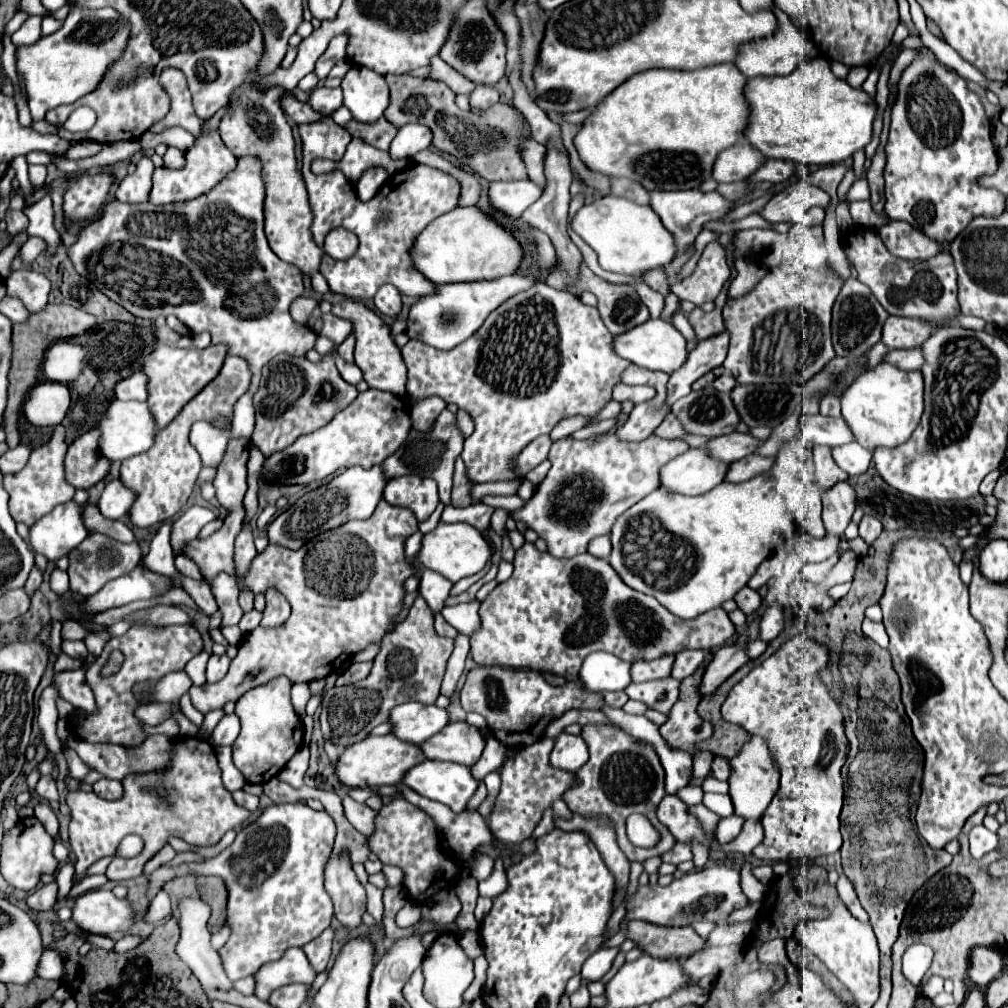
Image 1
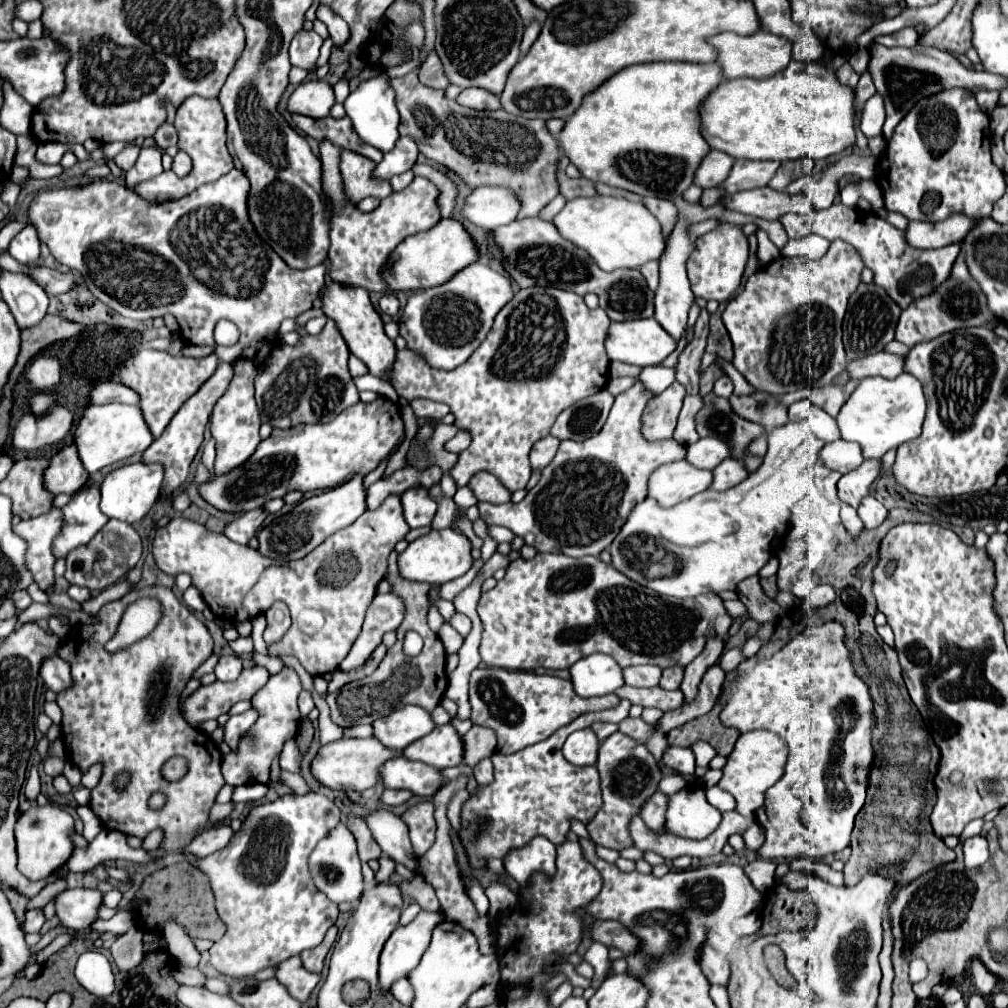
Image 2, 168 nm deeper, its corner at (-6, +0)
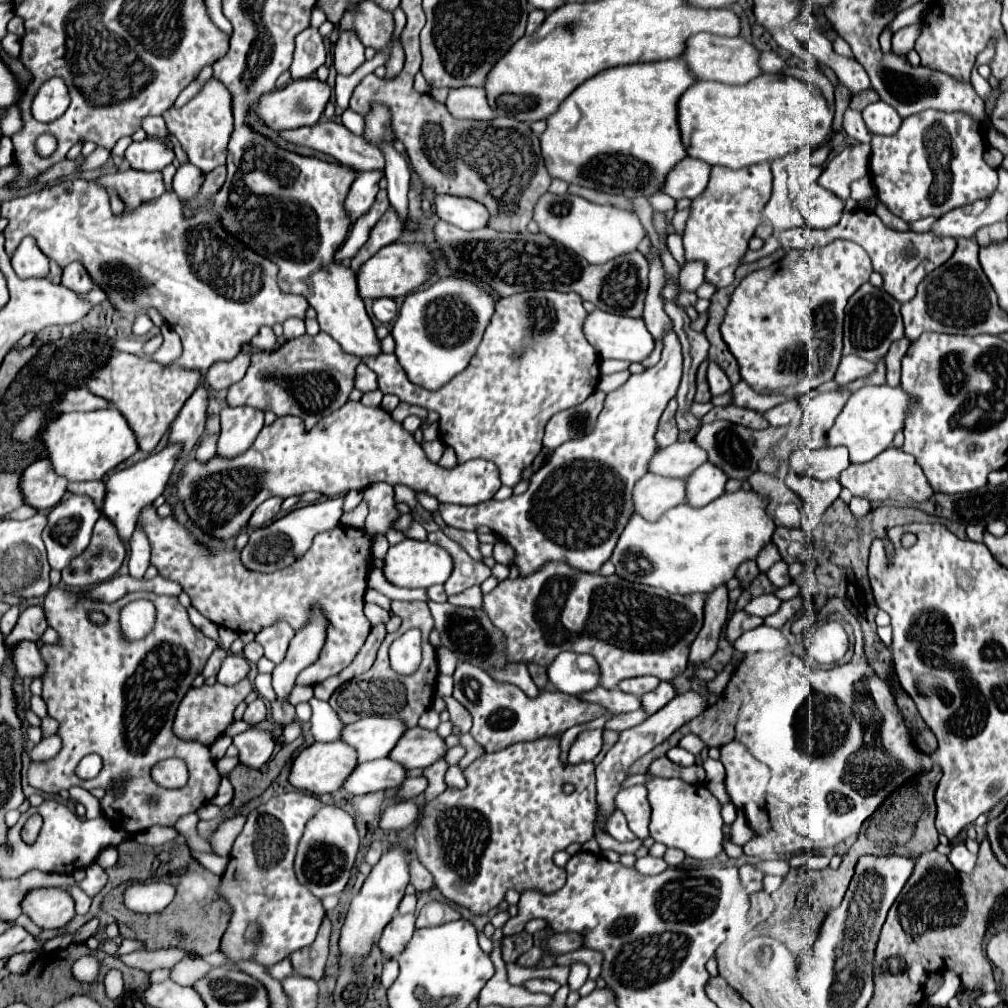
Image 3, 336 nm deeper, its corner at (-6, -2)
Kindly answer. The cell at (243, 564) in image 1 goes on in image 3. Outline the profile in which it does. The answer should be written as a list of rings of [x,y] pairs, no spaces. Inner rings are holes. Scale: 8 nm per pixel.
[[[269,497],[267,501],[263,501],[263,503],[255,509],[253,517],[249,519],[249,527],[255,529],[255,527],[263,527],[263,525],[271,523],[271,521],[275,519],[275,515],[279,513],[281,503],[283,503],[281,497]]]

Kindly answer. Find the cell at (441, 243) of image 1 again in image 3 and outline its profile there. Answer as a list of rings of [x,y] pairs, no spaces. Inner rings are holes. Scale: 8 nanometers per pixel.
[[[393,243],[381,247],[371,259],[367,259],[357,271],[357,291],[363,299],[381,299],[381,297],[403,297],[415,287],[425,283],[433,275],[431,253],[419,243]]]

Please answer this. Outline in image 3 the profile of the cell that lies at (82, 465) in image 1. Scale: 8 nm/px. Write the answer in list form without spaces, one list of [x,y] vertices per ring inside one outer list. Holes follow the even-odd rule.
[[[37,459],[31,465],[27,465],[21,473],[21,495],[25,495],[25,505],[31,505],[35,509],[51,509],[59,503],[59,499],[65,495],[67,479],[53,473],[47,459]]]

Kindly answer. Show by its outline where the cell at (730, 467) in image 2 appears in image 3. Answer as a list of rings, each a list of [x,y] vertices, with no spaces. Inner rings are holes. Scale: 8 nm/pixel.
[[[705,461],[701,467],[697,467],[697,471],[693,471],[693,475],[685,479],[685,501],[693,507],[703,507],[705,503],[711,503],[723,495],[725,481],[727,475],[719,467],[713,467],[713,463]]]

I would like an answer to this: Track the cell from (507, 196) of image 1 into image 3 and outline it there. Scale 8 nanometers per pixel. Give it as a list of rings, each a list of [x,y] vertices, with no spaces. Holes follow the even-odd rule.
[[[435,195],[433,209],[437,217],[449,225],[455,225],[465,231],[481,229],[487,225],[487,209],[473,199],[451,197],[451,195]]]

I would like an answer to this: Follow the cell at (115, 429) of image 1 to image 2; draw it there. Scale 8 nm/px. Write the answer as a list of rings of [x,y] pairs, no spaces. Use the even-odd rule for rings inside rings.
[[[123,403],[91,405],[85,411],[83,419],[79,421],[79,427],[75,431],[75,443],[79,449],[79,459],[83,461],[85,469],[89,473],[95,473],[107,465],[143,453],[153,443],[153,433],[145,423],[139,405],[123,405]]]

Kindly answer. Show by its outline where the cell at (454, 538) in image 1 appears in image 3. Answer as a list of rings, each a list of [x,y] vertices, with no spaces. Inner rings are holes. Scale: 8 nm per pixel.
[[[403,539],[397,545],[391,545],[383,557],[383,575],[395,587],[411,587],[411,589],[429,589],[435,583],[445,583],[453,571],[453,561],[445,549],[433,545],[429,541]]]

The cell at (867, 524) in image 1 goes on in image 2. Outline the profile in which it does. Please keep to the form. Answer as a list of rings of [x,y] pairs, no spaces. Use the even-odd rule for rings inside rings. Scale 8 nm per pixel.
[[[873,495],[865,497],[861,503],[863,505],[859,505],[857,513],[859,513],[861,521],[865,523],[865,529],[875,529],[887,519],[887,509]]]

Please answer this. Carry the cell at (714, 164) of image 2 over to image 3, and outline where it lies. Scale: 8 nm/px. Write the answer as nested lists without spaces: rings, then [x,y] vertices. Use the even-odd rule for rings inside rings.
[[[687,157],[683,159],[683,163],[677,163],[673,171],[669,171],[669,175],[665,177],[665,187],[661,187],[661,191],[675,201],[683,197],[695,199],[705,191],[709,183],[709,171],[711,167],[707,163]]]

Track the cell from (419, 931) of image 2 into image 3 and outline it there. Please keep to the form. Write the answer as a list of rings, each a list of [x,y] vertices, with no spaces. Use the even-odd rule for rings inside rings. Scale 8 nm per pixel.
[[[407,913],[407,915],[395,915],[391,923],[387,923],[385,931],[381,933],[381,939],[379,939],[379,947],[385,955],[385,959],[391,959],[391,957],[399,957],[401,951],[405,949],[407,941],[411,939],[415,931],[415,915],[413,913]]]

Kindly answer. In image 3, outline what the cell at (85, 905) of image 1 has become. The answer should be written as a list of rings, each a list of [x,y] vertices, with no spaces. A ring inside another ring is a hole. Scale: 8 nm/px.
[[[59,887],[29,891],[21,903],[21,911],[41,929],[61,929],[75,917],[73,899]]]

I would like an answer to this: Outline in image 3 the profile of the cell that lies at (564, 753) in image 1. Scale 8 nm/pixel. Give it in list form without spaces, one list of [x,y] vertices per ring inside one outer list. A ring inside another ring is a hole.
[[[603,729],[583,731],[569,749],[569,763],[593,761],[603,745]]]

